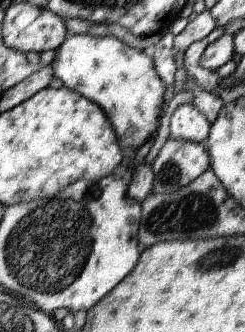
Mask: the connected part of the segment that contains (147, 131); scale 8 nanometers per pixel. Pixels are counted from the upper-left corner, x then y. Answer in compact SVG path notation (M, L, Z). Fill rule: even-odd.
M67 35L50 64L54 77L102 107L114 125L126 155L135 153L158 129L163 115L165 85L157 75L150 51L128 47L115 36Z

